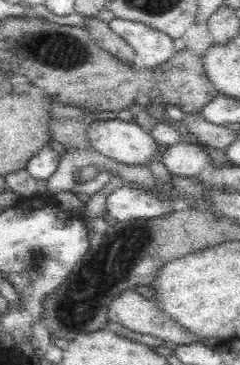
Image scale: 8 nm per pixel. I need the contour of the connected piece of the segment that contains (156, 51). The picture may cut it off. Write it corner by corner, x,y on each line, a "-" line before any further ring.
115,17
108,27
133,47
134,64
139,68
153,69
175,52
171,36
139,21

